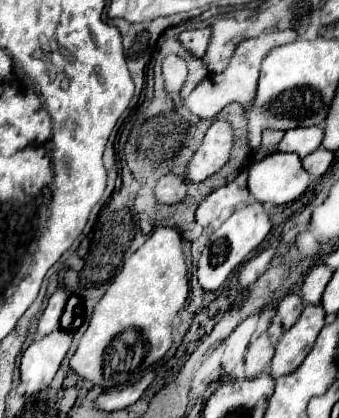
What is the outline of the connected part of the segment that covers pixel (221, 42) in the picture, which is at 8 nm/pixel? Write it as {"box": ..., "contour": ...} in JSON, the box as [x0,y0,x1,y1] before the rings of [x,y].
{"box":[202,17,262,73],"contour":[[[222,17],[212,23],[212,37],[206,55],[202,57],[210,73],[220,73],[228,67],[228,61],[244,39],[262,35],[262,27],[258,27],[258,17],[250,17],[244,21]]]}

